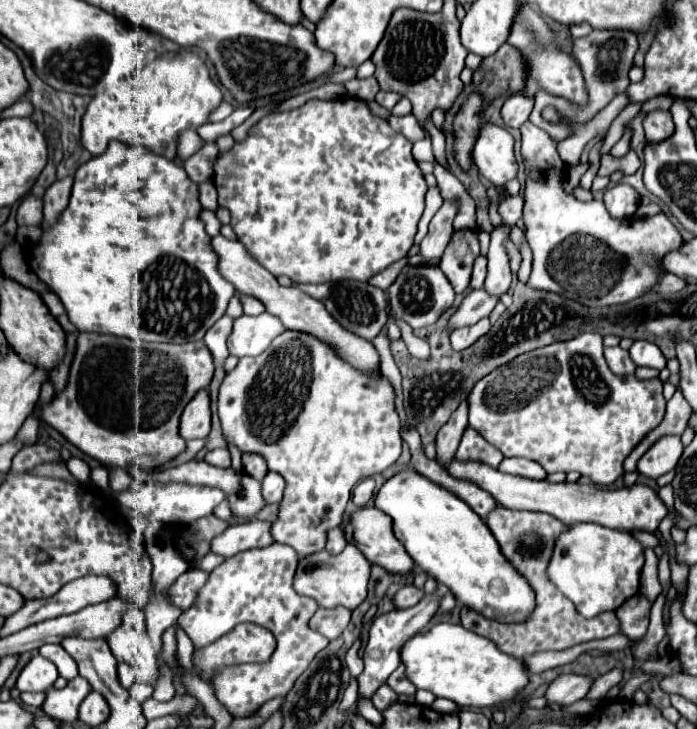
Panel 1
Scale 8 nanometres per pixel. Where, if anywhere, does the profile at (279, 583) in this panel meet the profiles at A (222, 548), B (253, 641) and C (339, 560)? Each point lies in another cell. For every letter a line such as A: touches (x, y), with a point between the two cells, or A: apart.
A: touches (248, 549)
B: touches (247, 662)
C: touches (298, 592)

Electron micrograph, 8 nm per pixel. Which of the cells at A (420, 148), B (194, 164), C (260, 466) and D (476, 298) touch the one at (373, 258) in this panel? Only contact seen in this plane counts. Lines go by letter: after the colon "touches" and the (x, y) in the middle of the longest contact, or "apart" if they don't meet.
A: touches (412, 153)
B: touches (212, 165)
C: apart
D: apart

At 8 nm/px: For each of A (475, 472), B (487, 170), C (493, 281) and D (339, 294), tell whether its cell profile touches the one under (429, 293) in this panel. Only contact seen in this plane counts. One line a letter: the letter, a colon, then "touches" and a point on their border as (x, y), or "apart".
A: apart
B: apart
C: apart
D: touches (389, 303)

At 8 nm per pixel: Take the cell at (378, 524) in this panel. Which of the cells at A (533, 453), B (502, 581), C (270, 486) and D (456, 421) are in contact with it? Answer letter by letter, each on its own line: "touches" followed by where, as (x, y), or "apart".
A: apart
B: touches (394, 534)
C: apart
D: apart

